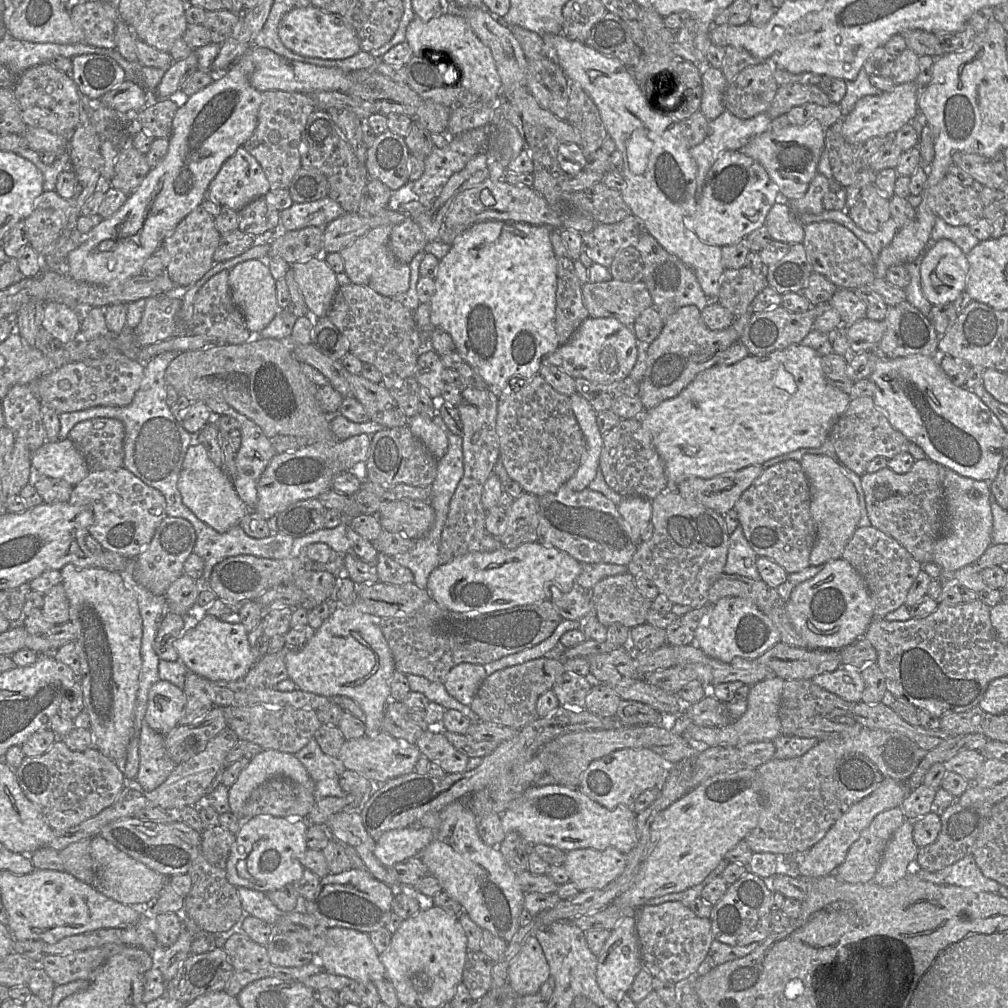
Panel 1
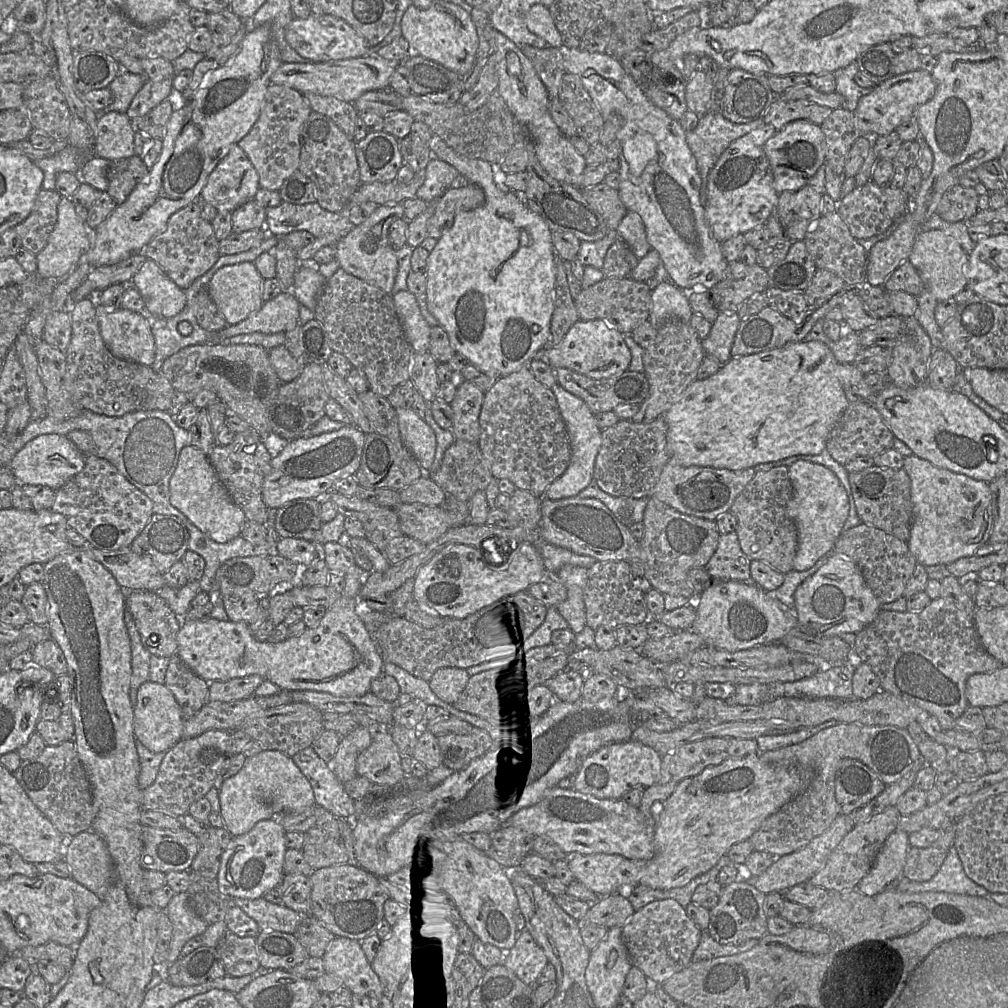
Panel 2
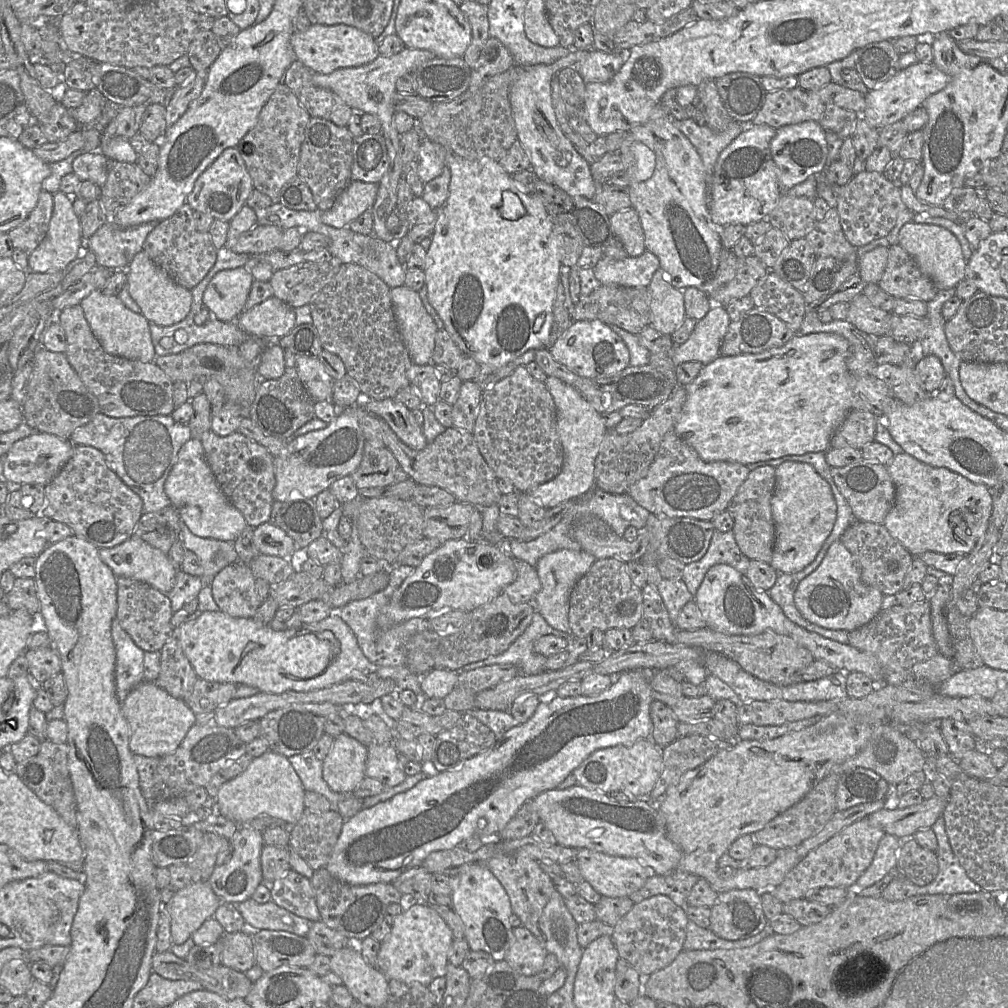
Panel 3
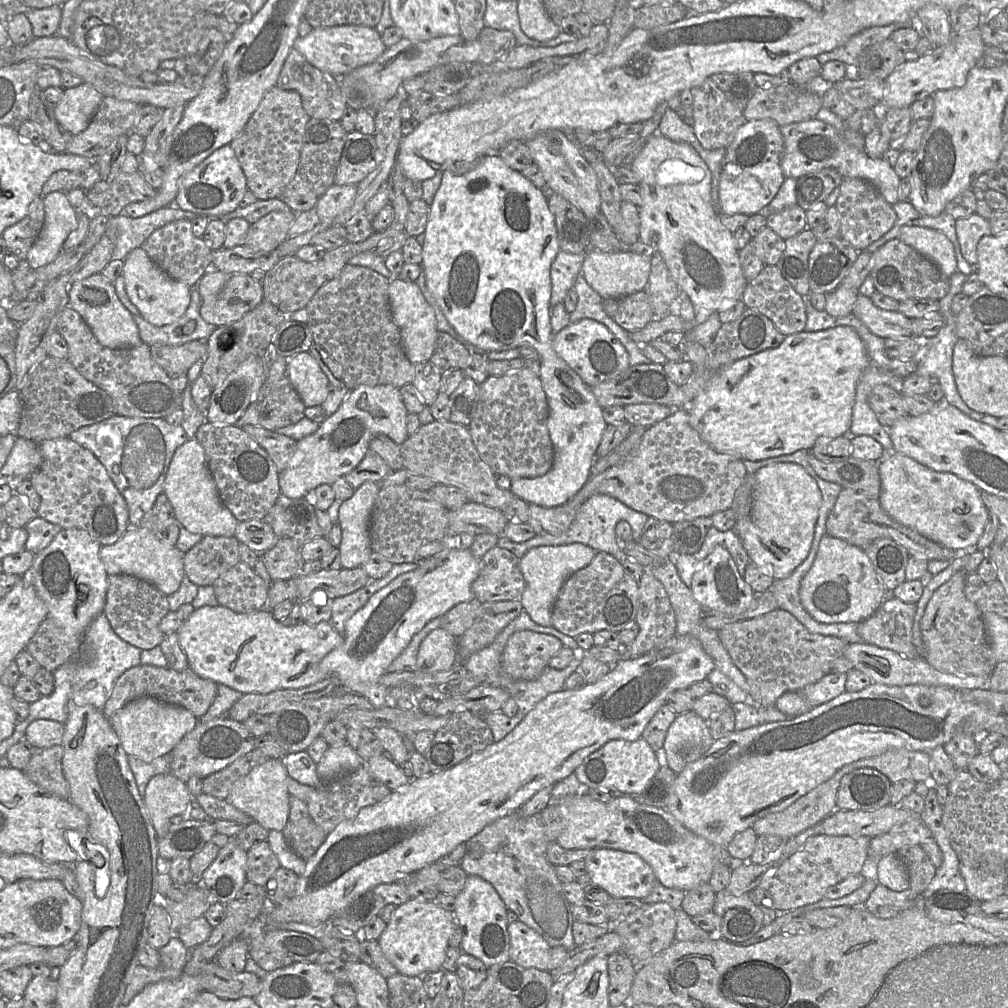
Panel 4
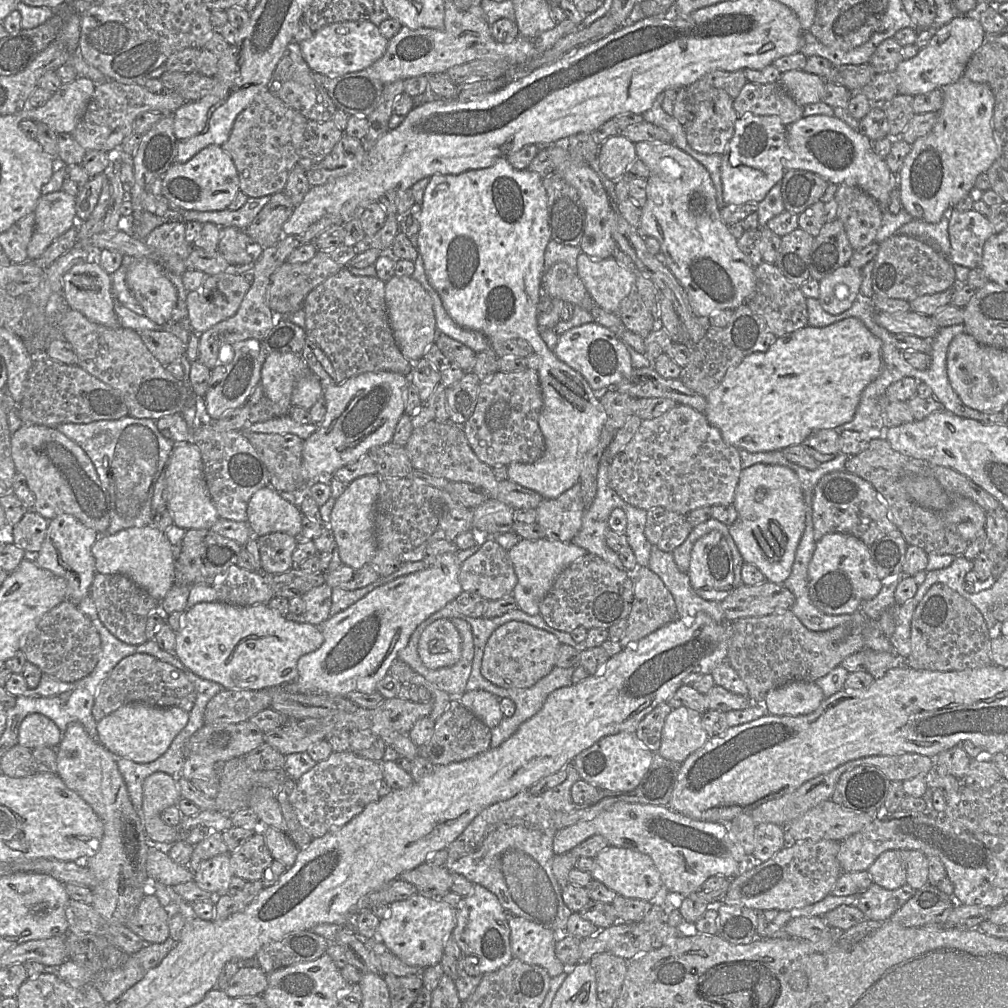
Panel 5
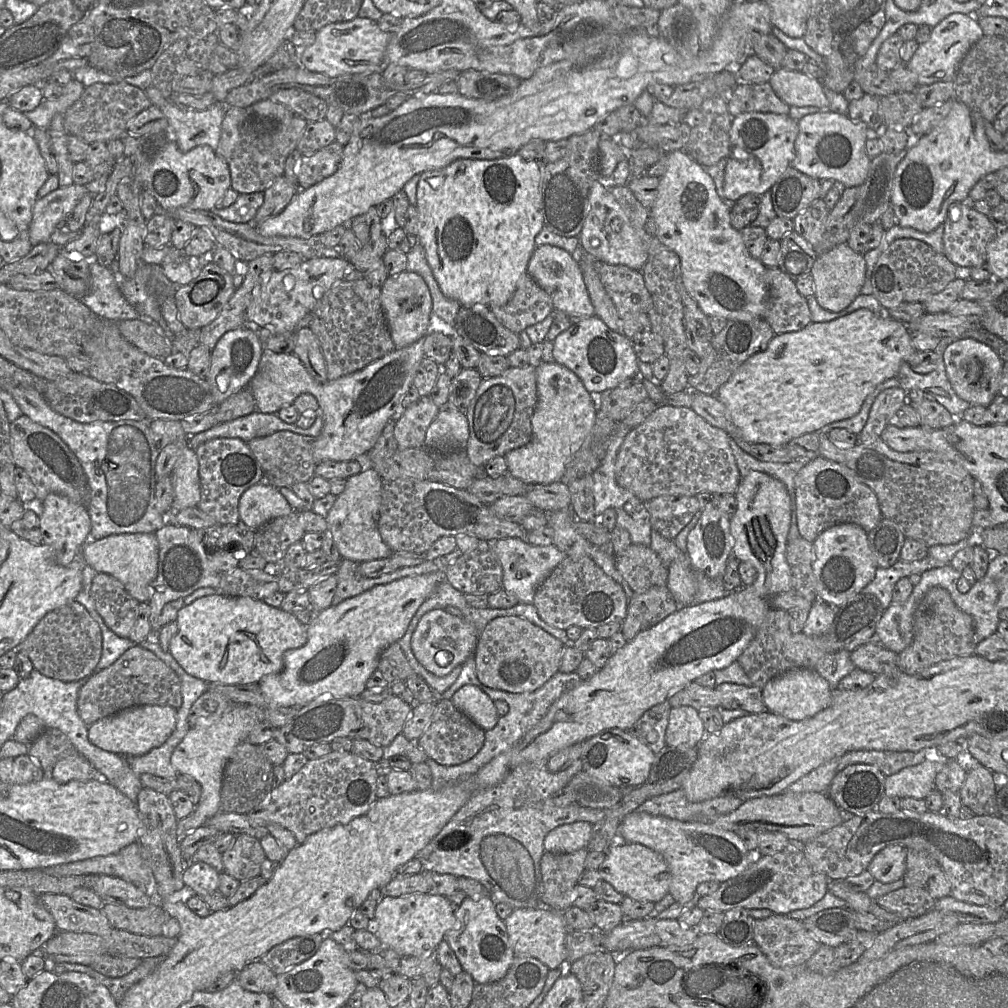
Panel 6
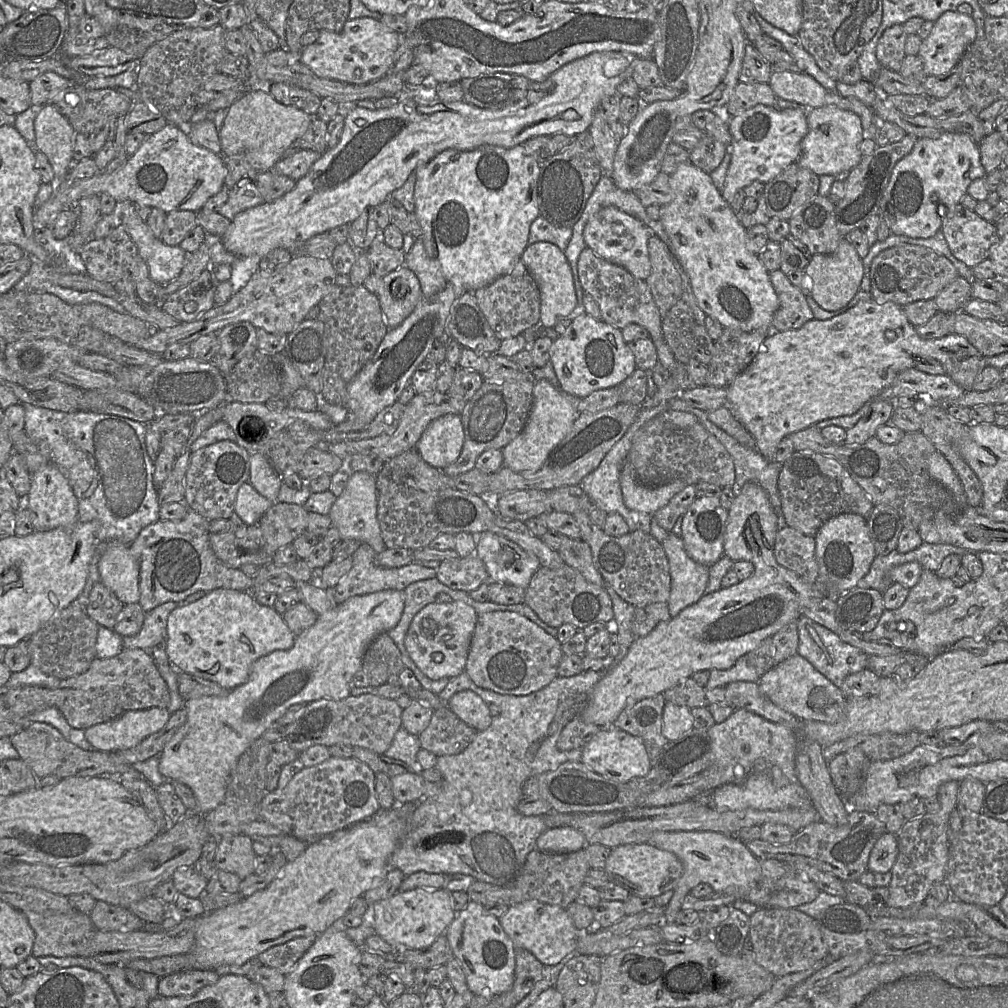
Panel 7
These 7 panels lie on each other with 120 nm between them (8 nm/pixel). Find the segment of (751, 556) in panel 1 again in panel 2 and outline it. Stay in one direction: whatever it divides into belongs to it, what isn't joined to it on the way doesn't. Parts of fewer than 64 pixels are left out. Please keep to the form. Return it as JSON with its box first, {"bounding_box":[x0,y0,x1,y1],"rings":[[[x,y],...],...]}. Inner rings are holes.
{"bounding_box":[704,531,751,582],"rings":[[[735,531],[719,536],[717,548],[704,567],[713,581],[751,582],[750,560],[741,550]]]}

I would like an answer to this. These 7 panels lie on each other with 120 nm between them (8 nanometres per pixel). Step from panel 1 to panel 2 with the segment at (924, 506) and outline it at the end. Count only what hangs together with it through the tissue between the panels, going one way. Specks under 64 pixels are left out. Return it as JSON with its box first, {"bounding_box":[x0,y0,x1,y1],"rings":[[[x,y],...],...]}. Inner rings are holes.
{"bounding_box":[848,466,912,542],"rings":[[[871,466],[848,475],[856,512],[862,523],[879,528],[906,542],[910,538],[912,525],[911,480],[901,469]]]}

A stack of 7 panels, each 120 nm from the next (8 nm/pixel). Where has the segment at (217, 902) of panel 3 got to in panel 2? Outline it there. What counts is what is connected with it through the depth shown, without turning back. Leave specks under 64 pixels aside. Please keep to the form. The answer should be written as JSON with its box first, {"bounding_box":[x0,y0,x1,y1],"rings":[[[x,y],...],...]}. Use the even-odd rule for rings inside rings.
{"bounding_box":[165,894,208,964],"rings":[[[176,894],[165,909],[173,925],[172,940],[167,963],[173,964],[180,958],[184,945],[193,937],[202,935],[208,927],[193,909],[189,894]]]}

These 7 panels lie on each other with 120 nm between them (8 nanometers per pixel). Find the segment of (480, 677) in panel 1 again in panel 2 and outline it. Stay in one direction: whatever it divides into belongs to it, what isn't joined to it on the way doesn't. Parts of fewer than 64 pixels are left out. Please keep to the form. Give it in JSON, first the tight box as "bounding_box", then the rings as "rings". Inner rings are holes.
{"bounding_box":[428,667,469,704],"rings":[[[443,667],[434,672],[428,683],[438,698],[453,704],[465,689],[469,678],[464,668]]]}

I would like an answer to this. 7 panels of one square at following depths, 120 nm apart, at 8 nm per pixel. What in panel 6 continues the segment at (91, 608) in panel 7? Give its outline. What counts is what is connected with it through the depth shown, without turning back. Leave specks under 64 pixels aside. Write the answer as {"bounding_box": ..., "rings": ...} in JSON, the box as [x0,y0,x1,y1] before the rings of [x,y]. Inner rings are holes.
{"bounding_box":[91,573,140,638],"rings":[[[97,573],[93,578],[91,596],[95,609],[107,627],[117,636],[129,638],[140,604],[116,578]]]}

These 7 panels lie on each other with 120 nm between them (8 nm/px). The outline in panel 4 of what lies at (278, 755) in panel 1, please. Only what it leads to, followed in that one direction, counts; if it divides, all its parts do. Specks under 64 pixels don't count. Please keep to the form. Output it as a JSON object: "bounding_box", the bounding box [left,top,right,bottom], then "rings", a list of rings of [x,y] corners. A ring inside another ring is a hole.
{"bounding_box":[226,758,289,831],"rings":[[[269,758],[237,780],[226,800],[268,830],[282,831],[289,817],[288,772],[281,758]]]}

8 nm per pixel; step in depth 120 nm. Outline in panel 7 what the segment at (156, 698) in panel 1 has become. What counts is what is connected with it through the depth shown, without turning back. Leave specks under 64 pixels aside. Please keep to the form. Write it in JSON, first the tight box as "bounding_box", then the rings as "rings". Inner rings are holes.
{"bounding_box":[85,708,170,751],"rings":[[[167,708],[127,711],[113,720],[85,729],[85,738],[97,751],[129,749],[161,730],[170,716]]]}

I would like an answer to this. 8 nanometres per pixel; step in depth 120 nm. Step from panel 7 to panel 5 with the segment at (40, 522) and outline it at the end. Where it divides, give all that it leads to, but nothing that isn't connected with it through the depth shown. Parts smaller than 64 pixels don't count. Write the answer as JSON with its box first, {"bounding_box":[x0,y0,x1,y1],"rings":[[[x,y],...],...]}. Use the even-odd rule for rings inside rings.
{"bounding_box":[35,514,99,605],"rings":[[[61,514],[49,521],[47,533],[40,551],[35,557],[36,564],[67,582],[66,600],[78,605],[89,595],[96,574],[95,559],[91,548],[99,538],[95,530],[85,526],[70,514]]]}

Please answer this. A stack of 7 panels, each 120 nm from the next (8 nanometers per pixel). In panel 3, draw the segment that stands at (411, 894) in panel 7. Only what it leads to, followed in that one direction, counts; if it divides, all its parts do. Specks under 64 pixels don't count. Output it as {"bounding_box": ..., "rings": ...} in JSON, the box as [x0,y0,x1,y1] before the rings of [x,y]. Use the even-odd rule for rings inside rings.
{"bounding_box":[378,903,453,986],"rings":[[[414,903],[396,916],[388,936],[381,942],[378,969],[388,978],[428,986],[447,972],[453,933],[441,916],[426,903]]]}

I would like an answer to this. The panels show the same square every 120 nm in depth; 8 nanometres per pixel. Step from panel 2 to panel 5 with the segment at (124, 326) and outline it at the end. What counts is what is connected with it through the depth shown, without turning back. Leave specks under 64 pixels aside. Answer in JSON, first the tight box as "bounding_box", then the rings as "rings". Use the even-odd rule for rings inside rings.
{"bounding_box":[63,262,120,328],"rings":[[[85,262],[74,265],[63,278],[63,294],[70,309],[79,311],[90,321],[110,328],[120,326],[114,311],[111,276],[99,264]]]}

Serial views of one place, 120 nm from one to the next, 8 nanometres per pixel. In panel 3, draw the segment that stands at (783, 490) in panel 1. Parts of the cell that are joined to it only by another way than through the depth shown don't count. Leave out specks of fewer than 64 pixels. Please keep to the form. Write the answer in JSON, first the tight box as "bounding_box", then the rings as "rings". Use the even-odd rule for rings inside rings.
{"bounding_box":[727,466,775,565],"rings":[[[762,466],[750,471],[739,487],[727,510],[733,518],[733,534],[740,551],[749,560],[770,565],[773,553],[775,529],[772,519],[771,499],[775,489],[775,467]]]}

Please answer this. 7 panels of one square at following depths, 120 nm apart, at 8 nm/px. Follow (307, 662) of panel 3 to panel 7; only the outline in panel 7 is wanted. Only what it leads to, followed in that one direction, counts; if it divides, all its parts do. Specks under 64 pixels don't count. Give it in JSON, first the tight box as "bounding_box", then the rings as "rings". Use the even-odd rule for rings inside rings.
{"bounding_box":[166,588,295,690],"rings":[[[219,588],[170,613],[166,652],[178,671],[231,690],[246,682],[257,659],[275,650],[292,648],[295,638],[282,615],[273,607],[258,603],[250,591]]]}

